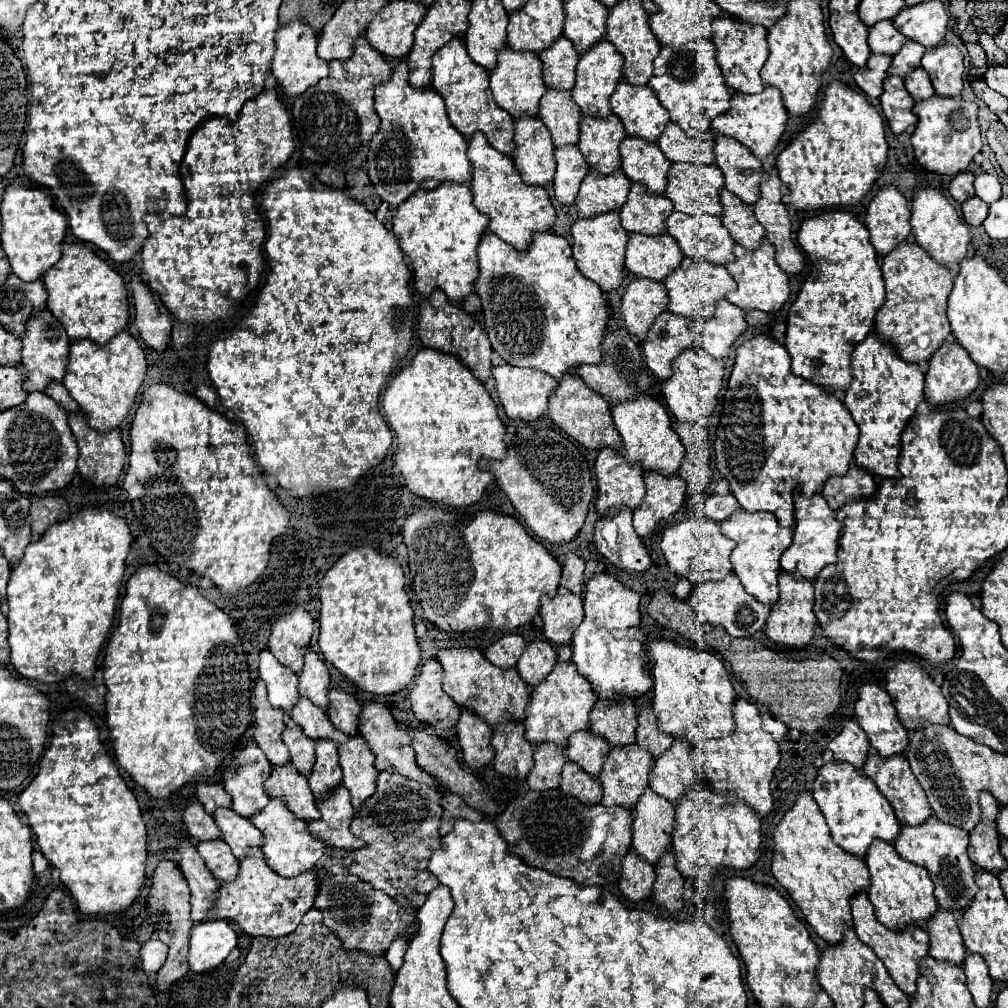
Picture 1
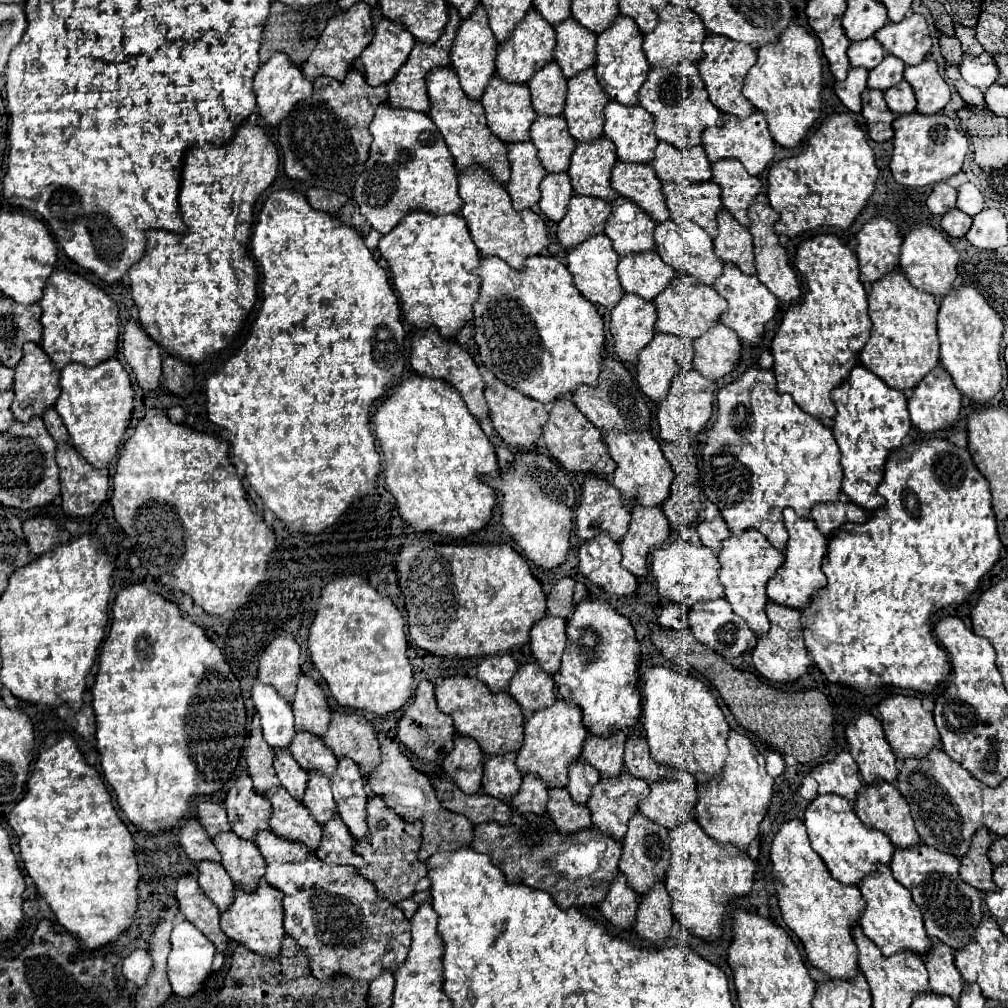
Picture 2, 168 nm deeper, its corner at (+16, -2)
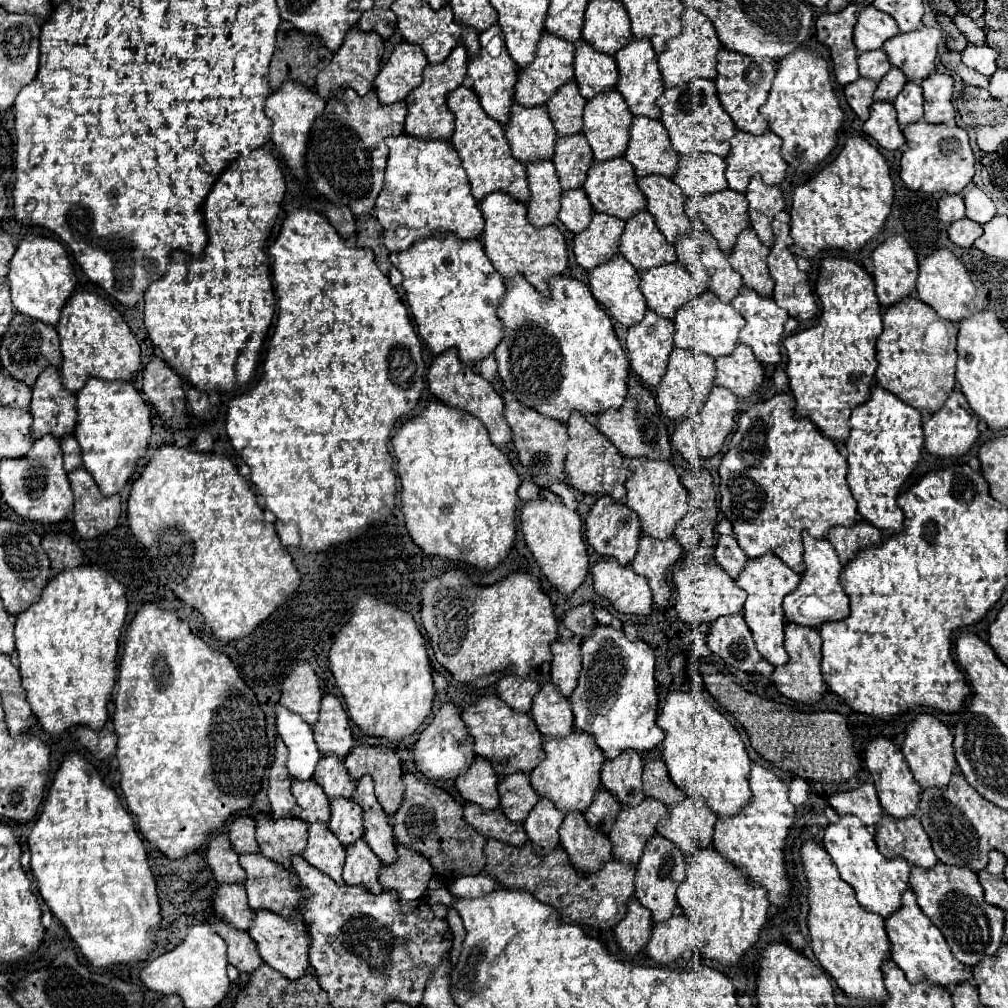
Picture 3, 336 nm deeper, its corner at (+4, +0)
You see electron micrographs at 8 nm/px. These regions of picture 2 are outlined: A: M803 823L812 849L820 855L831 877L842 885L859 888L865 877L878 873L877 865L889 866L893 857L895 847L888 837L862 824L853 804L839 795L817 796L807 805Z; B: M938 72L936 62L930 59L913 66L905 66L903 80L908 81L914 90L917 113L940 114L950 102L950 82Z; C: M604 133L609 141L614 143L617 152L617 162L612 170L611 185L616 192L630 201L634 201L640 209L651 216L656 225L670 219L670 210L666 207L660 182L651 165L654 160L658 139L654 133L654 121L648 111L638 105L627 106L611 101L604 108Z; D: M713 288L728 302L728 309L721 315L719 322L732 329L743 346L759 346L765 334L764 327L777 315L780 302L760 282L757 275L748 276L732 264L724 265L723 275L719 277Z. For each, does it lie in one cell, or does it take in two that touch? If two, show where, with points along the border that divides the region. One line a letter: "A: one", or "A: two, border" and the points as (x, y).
A: one
B: one
C: two, border (617, 161), (648, 162), (650, 164)
D: one

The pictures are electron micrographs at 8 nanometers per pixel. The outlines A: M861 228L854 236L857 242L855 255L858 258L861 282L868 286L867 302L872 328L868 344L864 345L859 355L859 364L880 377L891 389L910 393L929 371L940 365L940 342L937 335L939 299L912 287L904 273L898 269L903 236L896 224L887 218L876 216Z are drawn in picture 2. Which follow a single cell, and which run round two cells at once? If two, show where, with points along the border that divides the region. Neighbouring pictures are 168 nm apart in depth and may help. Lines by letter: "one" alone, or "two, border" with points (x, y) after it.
A: two, border (897, 269), (885, 274), (868, 287)

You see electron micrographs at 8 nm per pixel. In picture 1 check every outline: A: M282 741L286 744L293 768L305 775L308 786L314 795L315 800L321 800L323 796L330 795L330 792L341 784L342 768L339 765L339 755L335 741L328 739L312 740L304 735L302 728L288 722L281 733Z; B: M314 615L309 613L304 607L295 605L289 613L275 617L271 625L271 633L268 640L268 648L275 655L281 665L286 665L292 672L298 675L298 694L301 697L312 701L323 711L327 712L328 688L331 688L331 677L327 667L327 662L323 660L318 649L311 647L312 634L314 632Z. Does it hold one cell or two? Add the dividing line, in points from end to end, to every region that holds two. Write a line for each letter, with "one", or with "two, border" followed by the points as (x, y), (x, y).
A: two, border (315, 740), (313, 746), (315, 760), (307, 778)
B: two, border (310, 646), (304, 650), (303, 663), (298, 673)

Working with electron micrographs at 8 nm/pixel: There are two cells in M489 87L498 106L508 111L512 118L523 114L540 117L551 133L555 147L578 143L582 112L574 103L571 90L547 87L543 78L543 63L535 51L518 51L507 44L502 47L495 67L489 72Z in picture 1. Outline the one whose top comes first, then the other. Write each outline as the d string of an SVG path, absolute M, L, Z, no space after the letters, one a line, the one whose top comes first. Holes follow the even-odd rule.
M506 44L498 52L496 65L489 72L489 87L498 106L508 111L512 118L523 114L537 116L540 99L547 91L539 54L535 51L518 51Z
M547 87L540 99L537 116L551 133L555 147L578 143L579 122L583 115L572 99L571 90Z

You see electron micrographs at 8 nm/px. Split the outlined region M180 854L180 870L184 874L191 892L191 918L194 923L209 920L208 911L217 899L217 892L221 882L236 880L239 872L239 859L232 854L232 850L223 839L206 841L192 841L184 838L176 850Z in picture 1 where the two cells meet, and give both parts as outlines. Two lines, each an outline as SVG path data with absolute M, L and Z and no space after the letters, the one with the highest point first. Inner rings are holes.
M184 838L176 850L180 854L180 870L184 874L191 892L191 918L194 923L209 920L208 911L217 899L221 882L213 877L198 853L194 841Z
M223 839L196 841L196 849L204 859L206 867L212 872L218 882L236 880L239 872L239 859Z

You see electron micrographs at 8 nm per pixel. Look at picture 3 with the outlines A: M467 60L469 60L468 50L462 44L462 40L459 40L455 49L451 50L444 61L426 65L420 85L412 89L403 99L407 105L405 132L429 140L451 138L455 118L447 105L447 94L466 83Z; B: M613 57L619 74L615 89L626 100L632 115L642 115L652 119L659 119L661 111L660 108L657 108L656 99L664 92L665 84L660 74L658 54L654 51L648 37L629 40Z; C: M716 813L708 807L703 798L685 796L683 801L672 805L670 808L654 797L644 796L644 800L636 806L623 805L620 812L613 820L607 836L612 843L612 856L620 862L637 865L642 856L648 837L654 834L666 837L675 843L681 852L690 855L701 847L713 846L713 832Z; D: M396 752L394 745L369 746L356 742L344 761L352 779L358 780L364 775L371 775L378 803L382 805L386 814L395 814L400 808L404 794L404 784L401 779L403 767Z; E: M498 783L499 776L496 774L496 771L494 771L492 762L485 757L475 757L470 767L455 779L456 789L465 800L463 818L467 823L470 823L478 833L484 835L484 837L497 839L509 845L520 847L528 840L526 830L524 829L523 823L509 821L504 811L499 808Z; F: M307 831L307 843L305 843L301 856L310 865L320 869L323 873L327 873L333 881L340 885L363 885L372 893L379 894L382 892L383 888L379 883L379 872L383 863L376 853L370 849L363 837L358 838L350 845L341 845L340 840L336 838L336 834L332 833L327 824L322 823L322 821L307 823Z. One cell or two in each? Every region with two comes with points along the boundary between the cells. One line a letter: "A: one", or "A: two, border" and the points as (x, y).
A: one
B: one
C: two, border (668, 808), (668, 815), (656, 825), (657, 833)
D: one
E: two, border (465, 802), (474, 802), (485, 810), (494, 807), (498, 808)
F: two, border (345, 846), (341, 874), (342, 880), (345, 883)

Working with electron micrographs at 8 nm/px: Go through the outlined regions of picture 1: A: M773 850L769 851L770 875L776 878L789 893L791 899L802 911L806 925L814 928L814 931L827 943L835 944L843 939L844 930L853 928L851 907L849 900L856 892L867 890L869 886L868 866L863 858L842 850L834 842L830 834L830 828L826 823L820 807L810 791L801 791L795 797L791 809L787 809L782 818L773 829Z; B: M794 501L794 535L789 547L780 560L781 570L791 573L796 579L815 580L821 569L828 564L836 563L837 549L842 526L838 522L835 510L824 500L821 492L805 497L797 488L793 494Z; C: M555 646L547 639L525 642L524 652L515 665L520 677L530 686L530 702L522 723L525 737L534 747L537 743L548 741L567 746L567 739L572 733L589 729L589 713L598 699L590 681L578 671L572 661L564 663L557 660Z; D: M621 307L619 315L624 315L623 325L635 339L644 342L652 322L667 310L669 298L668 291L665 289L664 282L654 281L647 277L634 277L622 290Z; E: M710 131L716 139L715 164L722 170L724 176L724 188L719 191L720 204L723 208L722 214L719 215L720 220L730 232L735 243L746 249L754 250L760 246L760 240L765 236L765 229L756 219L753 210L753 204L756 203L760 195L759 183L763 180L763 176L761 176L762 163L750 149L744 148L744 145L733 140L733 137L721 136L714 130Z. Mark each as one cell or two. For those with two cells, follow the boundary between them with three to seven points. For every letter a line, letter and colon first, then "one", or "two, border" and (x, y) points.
A: one
B: one
C: two, border (557, 660), (549, 673), (534, 686), (530, 687)
D: one
E: two, border (724, 188), (727, 188), (752, 205)

